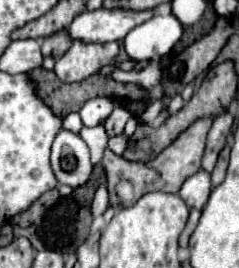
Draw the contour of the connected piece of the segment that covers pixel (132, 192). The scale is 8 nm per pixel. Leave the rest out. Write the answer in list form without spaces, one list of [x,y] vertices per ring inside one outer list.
[[[212,118],[196,120],[188,130],[184,130],[184,134],[180,134],[180,138],[176,138],[176,142],[172,142],[172,146],[164,148],[156,158],[152,158],[148,162],[130,162],[130,160],[114,154],[112,150],[106,150],[102,164],[104,164],[106,176],[108,176],[108,190],[110,190],[110,198],[112,198],[110,204],[112,206],[132,206],[144,194],[154,192],[154,190],[178,192],[182,182],[200,170],[210,126],[212,126]]]

